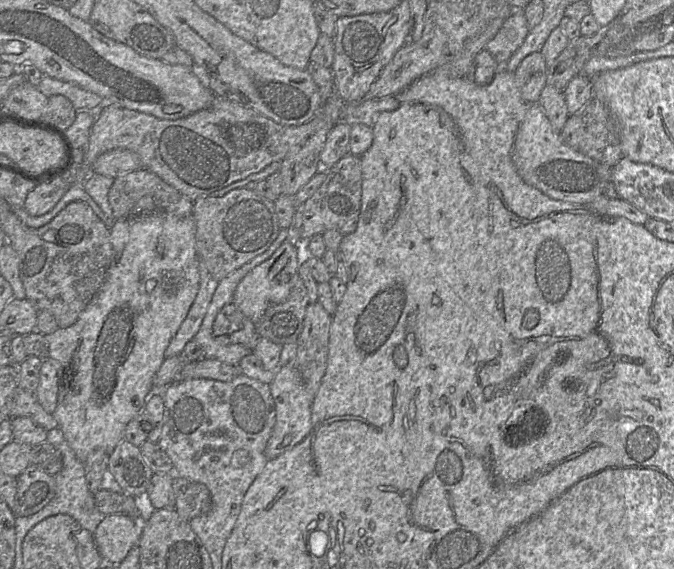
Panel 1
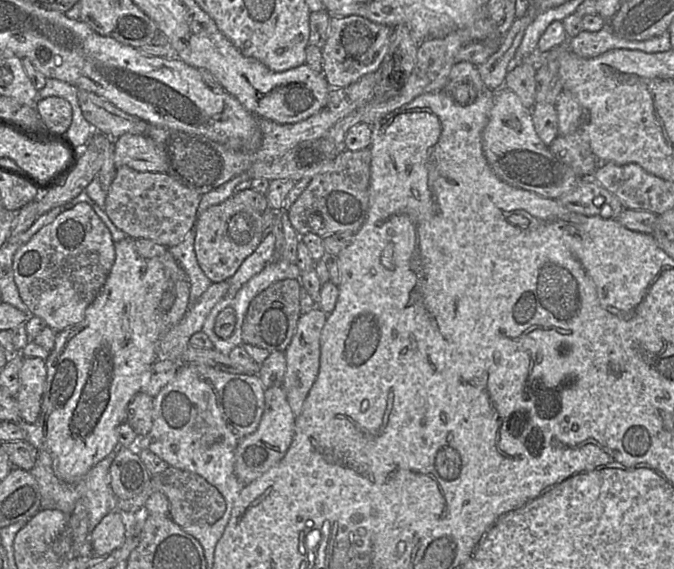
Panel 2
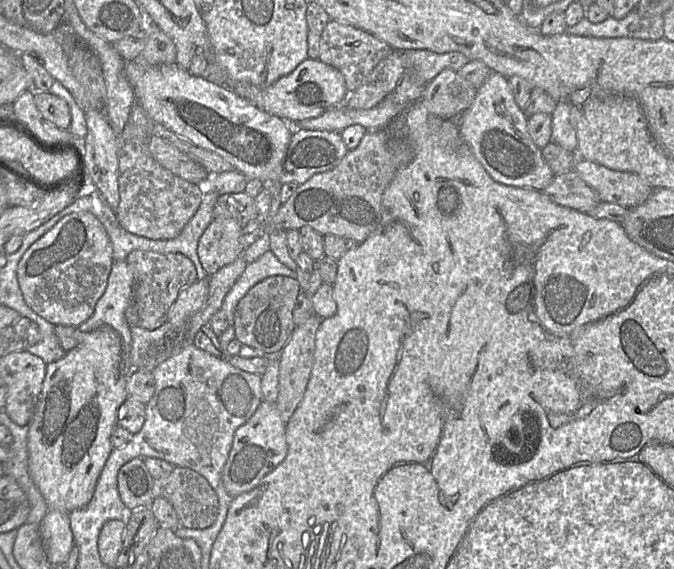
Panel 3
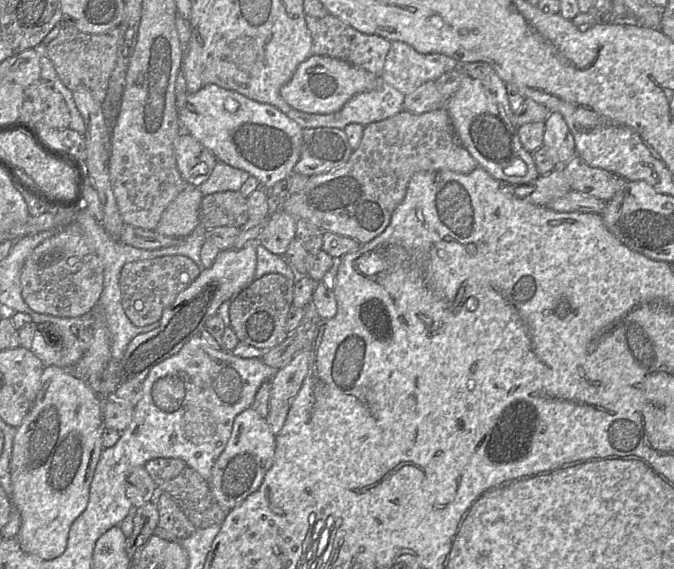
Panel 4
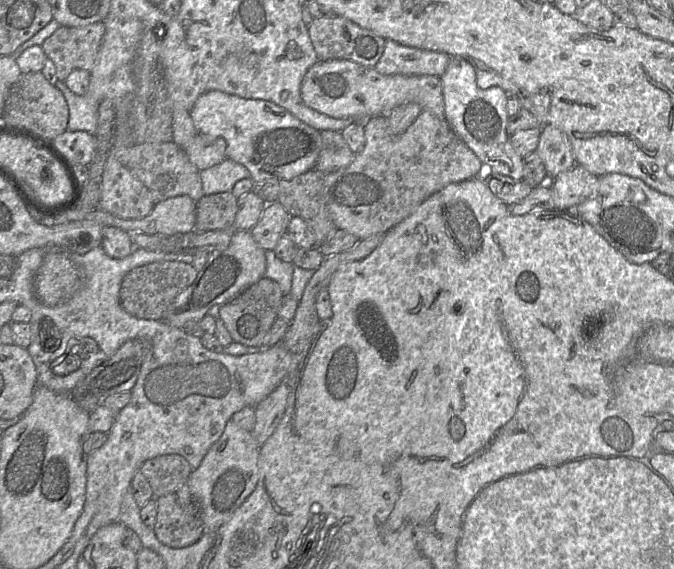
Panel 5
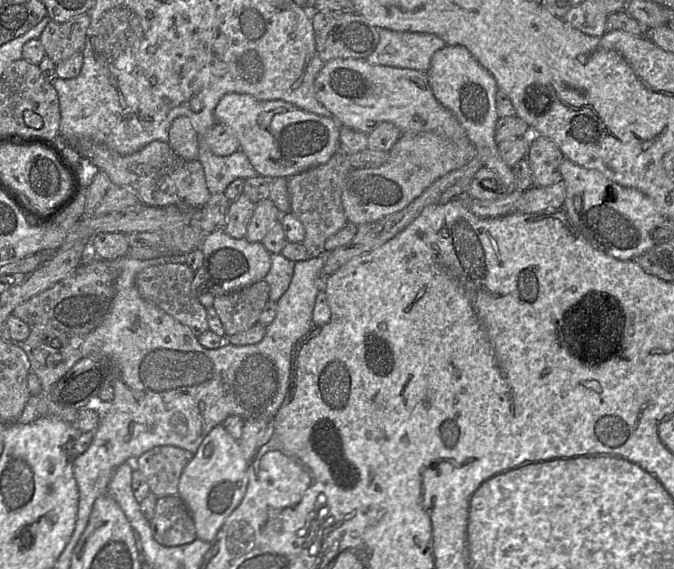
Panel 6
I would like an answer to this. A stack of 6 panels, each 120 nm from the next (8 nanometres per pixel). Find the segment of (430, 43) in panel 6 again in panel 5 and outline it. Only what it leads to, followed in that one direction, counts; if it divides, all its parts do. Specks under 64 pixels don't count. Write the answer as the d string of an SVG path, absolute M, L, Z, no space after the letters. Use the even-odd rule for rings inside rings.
M386 39L382 56L374 66L383 75L441 76L450 56L444 52L424 50Z

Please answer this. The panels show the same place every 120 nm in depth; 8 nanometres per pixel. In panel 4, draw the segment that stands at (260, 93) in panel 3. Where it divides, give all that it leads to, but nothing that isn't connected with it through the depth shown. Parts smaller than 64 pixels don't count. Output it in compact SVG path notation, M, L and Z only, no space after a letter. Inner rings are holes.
M311 54L298 65L292 78L282 86L280 95L289 106L301 112L329 114L342 108L356 94L373 90L380 83L380 77L365 69L332 57Z

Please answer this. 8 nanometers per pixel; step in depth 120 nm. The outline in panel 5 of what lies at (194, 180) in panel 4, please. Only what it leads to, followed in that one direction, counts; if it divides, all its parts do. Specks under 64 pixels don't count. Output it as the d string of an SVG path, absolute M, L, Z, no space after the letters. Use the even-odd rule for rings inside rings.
M196 133L194 139L184 149L190 162L201 171L221 163L224 159L226 142L222 138L214 138Z

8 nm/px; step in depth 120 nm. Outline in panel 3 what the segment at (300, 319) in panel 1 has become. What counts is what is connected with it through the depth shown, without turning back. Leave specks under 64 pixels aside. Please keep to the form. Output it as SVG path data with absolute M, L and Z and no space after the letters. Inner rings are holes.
M276 275L254 285L238 302L234 311L234 331L242 344L261 349L266 356L279 355L288 342L296 325L293 309L301 287L297 279Z

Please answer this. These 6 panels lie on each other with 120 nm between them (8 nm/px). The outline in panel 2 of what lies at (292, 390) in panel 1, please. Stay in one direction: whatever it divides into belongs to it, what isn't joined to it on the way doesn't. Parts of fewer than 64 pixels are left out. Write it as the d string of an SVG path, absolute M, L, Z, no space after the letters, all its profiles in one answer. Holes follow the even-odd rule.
M275 386L265 389L264 397L265 408L258 428L244 437L235 450L234 472L245 485L276 465L285 456L293 440L295 416L283 387Z

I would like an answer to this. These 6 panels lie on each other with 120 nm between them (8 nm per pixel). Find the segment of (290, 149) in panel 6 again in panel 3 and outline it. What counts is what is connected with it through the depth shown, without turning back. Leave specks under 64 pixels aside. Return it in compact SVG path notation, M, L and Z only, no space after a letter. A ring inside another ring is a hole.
M139 59L126 61L125 74L136 102L153 122L202 149L220 155L248 180L262 181L264 188L271 193L268 216L271 219L277 214L282 205L279 177L293 135L290 123L263 111L226 85L192 75L176 62L150 66Z

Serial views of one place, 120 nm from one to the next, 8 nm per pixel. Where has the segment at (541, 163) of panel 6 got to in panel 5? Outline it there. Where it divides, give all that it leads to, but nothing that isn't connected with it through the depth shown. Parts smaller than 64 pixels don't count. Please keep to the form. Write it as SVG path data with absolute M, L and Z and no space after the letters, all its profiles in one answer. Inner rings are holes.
M552 125L542 126L535 151L544 163L547 180L576 165L567 135Z

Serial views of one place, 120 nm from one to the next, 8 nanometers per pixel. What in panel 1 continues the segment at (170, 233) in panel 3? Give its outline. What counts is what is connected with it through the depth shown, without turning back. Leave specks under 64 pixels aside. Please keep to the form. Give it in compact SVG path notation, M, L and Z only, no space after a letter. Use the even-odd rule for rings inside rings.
M138 169L115 178L108 194L115 220L165 212L178 217L192 215L194 202L177 189L146 169Z

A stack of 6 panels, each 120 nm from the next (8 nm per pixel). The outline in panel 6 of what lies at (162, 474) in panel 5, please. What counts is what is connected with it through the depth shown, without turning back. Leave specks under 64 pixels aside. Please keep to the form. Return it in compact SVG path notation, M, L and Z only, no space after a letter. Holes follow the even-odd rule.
M156 446L133 462L156 497L178 494L178 483L183 468L193 454L176 446Z

